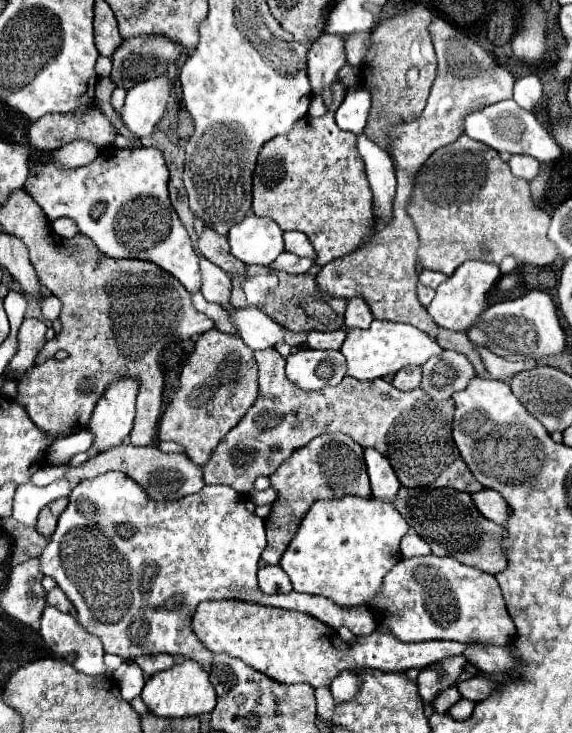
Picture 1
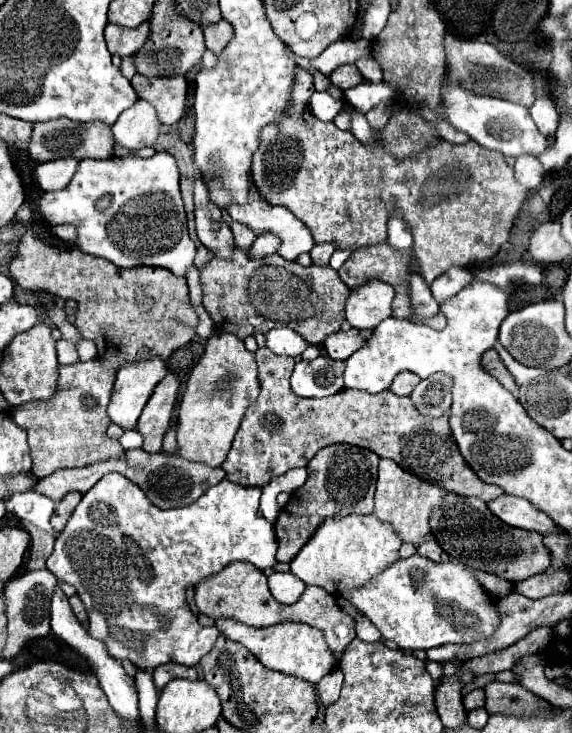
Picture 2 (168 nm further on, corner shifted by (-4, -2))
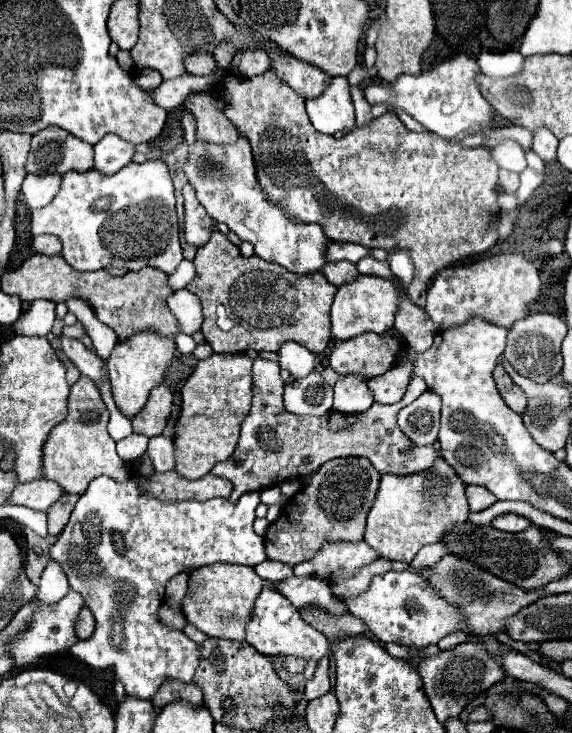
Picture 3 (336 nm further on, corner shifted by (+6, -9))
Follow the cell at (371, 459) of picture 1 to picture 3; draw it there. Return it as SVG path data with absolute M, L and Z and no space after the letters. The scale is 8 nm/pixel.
M439 459L437 465L433 465L433 469L425 473L407 477L389 473L381 475L379 491L367 515L365 541L385 559L411 563L411 559L423 545L437 543L441 533L465 521L467 515L469 505L465 499L465 483L457 477L449 463Z

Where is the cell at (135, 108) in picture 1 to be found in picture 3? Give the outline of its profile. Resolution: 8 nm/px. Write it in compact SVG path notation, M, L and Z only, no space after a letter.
M109 133L95 145L95 169L111 175L121 167L131 163L135 155L135 145Z

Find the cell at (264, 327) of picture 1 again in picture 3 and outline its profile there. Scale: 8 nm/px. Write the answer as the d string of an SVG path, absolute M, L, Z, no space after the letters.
M293 341L281 343L277 355L279 355L279 367L287 369L293 377L305 377L307 373L315 371L315 355L299 343Z

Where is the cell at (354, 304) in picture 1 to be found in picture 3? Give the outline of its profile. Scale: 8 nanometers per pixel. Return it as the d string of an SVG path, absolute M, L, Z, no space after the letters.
M359 275L353 283L341 285L335 293L335 301L331 305L331 335L333 339L343 341L367 331L385 333L393 327L397 307L399 307L399 291L391 281L381 277Z

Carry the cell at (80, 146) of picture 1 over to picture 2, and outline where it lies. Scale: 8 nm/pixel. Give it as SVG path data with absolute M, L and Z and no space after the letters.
M59 158L59 160L51 160L51 162L43 162L37 166L35 174L37 174L37 182L39 188L43 192L53 192L53 190L63 190L75 170L77 170L77 160L75 158Z

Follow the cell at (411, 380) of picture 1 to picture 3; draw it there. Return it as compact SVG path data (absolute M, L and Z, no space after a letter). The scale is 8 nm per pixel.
M395 365L387 373L369 379L369 389L373 391L373 397L377 403L397 403L409 385L411 379L411 367L409 365Z

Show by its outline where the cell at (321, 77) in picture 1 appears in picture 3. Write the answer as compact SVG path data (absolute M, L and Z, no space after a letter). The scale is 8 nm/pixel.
M261 49L238 51L231 63L231 69L243 77L257 77L267 71L267 67L271 67L271 59Z

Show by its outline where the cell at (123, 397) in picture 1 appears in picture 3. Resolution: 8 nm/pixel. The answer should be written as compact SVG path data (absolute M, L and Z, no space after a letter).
M153 331L137 333L131 339L119 341L115 345L113 353L107 359L107 369L109 369L115 405L125 417L135 417L143 409L149 397L149 391L163 383L163 373L167 363L173 359L173 353L175 353L175 341L163 339Z

